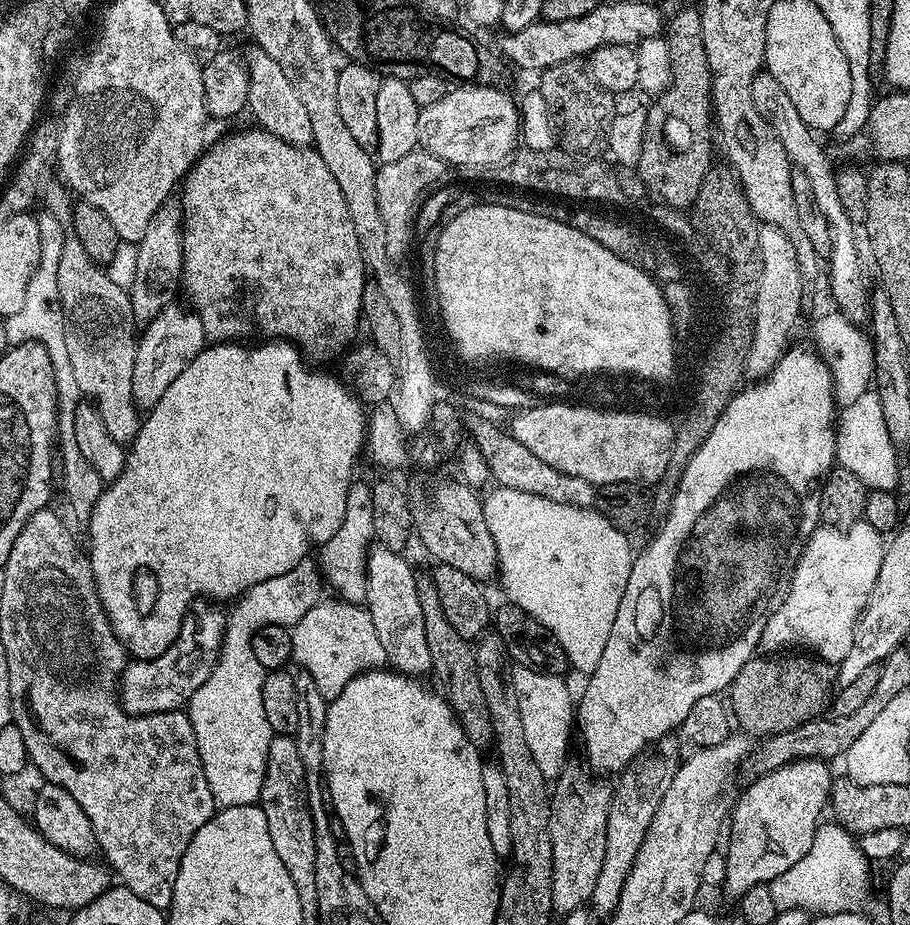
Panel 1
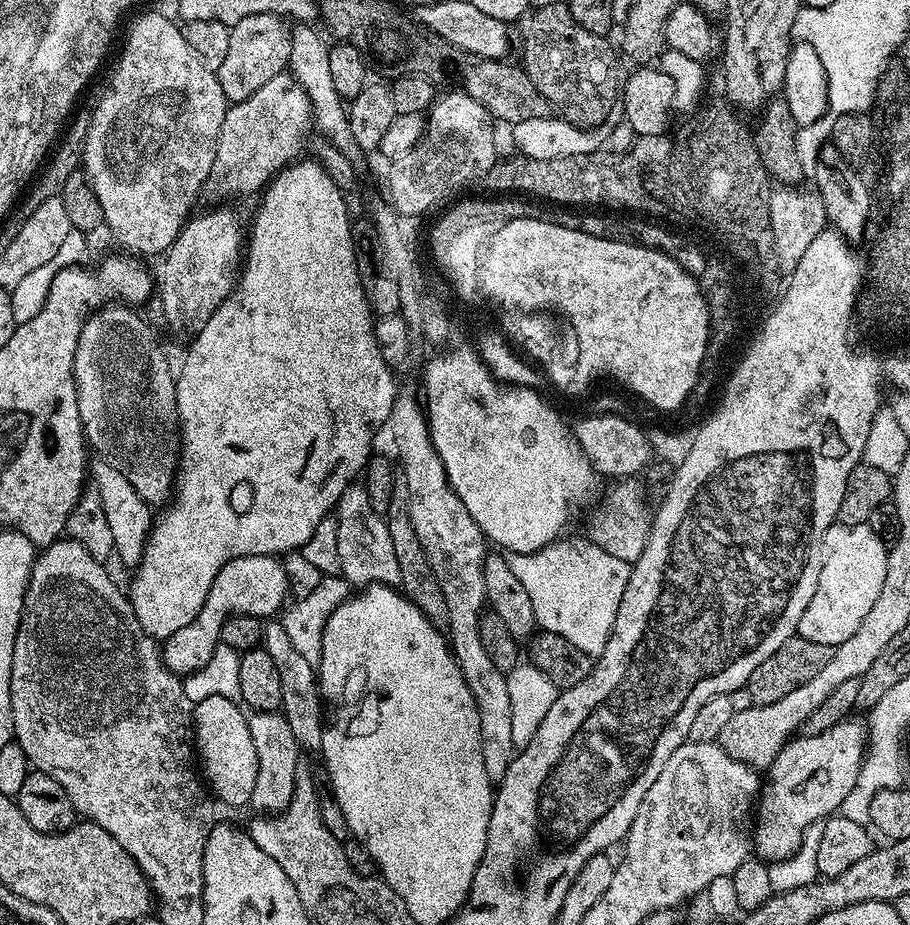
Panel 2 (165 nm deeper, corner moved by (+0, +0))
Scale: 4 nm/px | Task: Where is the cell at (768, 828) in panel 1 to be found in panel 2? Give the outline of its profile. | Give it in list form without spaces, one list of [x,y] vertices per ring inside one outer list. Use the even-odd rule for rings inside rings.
[[[856,718],[842,721],[838,726],[830,726],[830,730],[813,736],[797,735],[789,740],[788,745],[774,758],[771,768],[767,769],[754,808],[754,852],[765,862],[784,860],[799,851],[803,838],[807,835],[807,827],[816,819],[827,818],[840,812],[842,802],[846,802],[846,794],[854,790],[854,782],[858,782],[860,767],[864,765],[864,753],[868,747],[868,729]]]

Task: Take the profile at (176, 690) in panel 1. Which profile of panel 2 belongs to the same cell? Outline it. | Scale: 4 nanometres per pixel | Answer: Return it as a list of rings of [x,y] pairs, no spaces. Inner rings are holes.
[[[243,556],[226,562],[226,566],[218,570],[206,594],[206,602],[202,602],[202,610],[195,612],[194,622],[190,622],[190,626],[182,626],[182,630],[170,634],[170,638],[163,641],[164,665],[181,678],[193,676],[206,666],[206,662],[210,662],[210,658],[214,658],[214,650],[221,647],[222,622],[226,622],[229,616],[275,617],[272,615],[276,611],[277,615],[285,607],[289,594],[288,572],[277,557]]]

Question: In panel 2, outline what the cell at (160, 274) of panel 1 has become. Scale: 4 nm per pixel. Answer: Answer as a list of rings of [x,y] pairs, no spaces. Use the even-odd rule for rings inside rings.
[[[287,70],[279,72],[259,90],[254,90],[250,98],[235,101],[229,107],[226,118],[222,118],[222,130],[214,154],[214,166],[204,183],[203,195],[213,196],[216,199],[213,201],[220,202],[223,201],[220,200],[223,196],[248,196],[256,191],[259,193],[276,173],[288,167],[301,155],[300,143],[303,142],[308,127],[311,129],[313,124],[312,107],[306,90],[302,90],[302,86],[292,77],[291,72]]]

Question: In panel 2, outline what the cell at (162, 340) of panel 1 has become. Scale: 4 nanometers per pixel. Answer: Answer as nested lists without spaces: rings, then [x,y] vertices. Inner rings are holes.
[[[212,206],[201,216],[193,215],[185,223],[178,238],[163,253],[164,265],[158,272],[158,296],[164,320],[176,336],[197,336],[210,322],[210,314],[222,306],[234,287],[234,269],[242,260],[242,228],[240,220],[224,206]]]

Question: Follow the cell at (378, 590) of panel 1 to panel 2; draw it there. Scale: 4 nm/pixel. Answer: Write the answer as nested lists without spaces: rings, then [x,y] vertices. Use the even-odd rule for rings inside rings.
[[[354,482],[341,494],[334,515],[338,526],[340,575],[353,586],[399,585],[398,557],[394,554],[394,541],[390,539],[388,521],[374,510],[374,506],[370,506],[370,498],[363,483]]]

